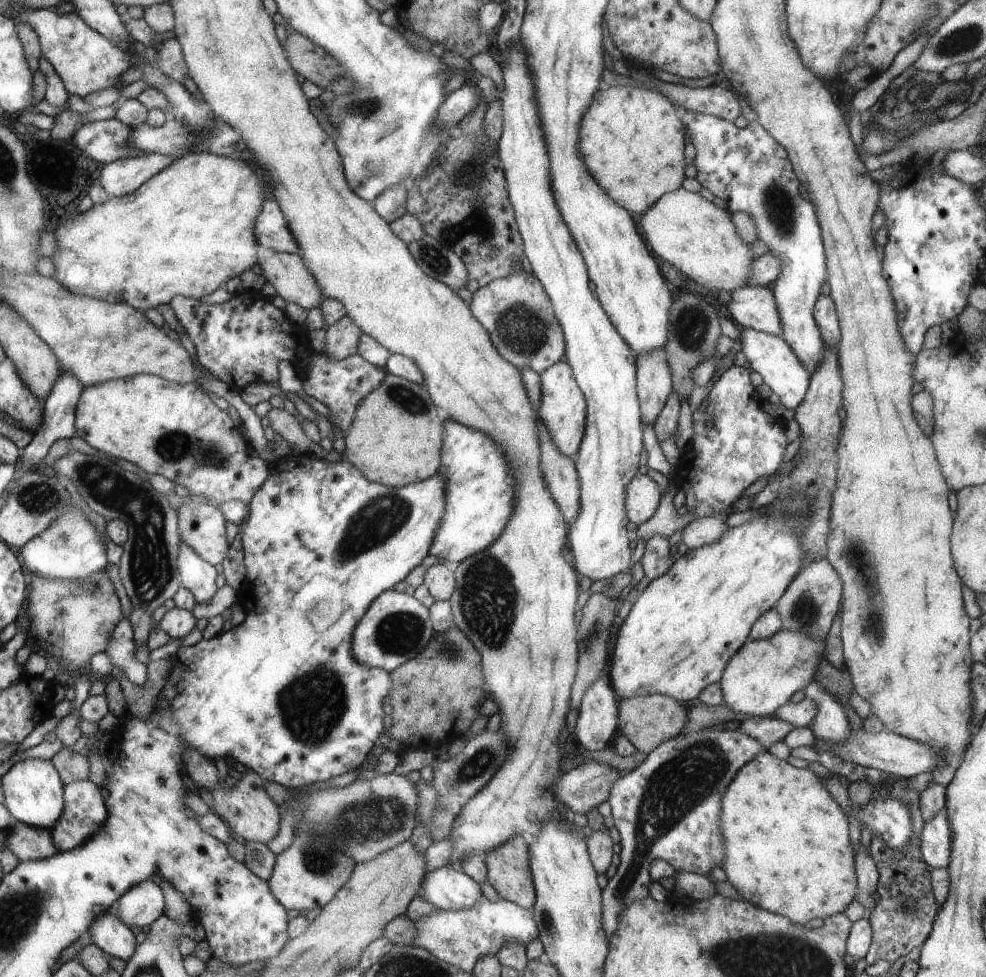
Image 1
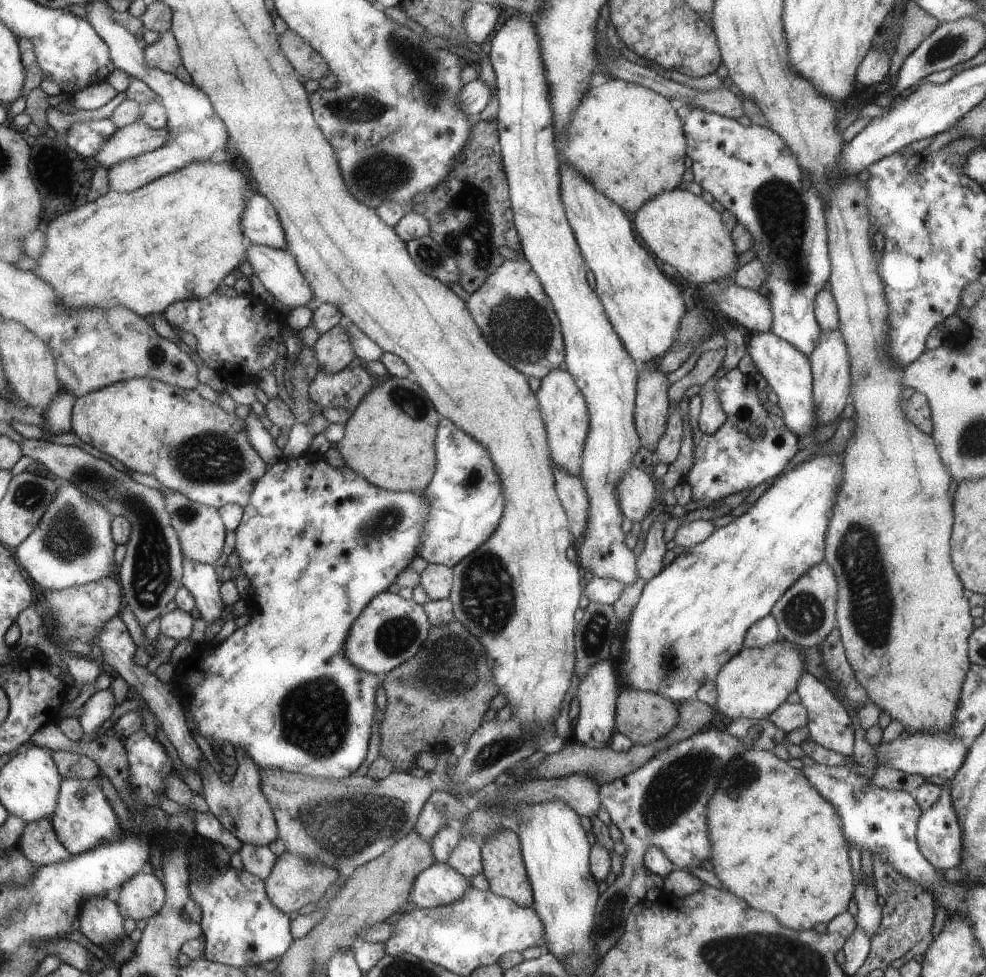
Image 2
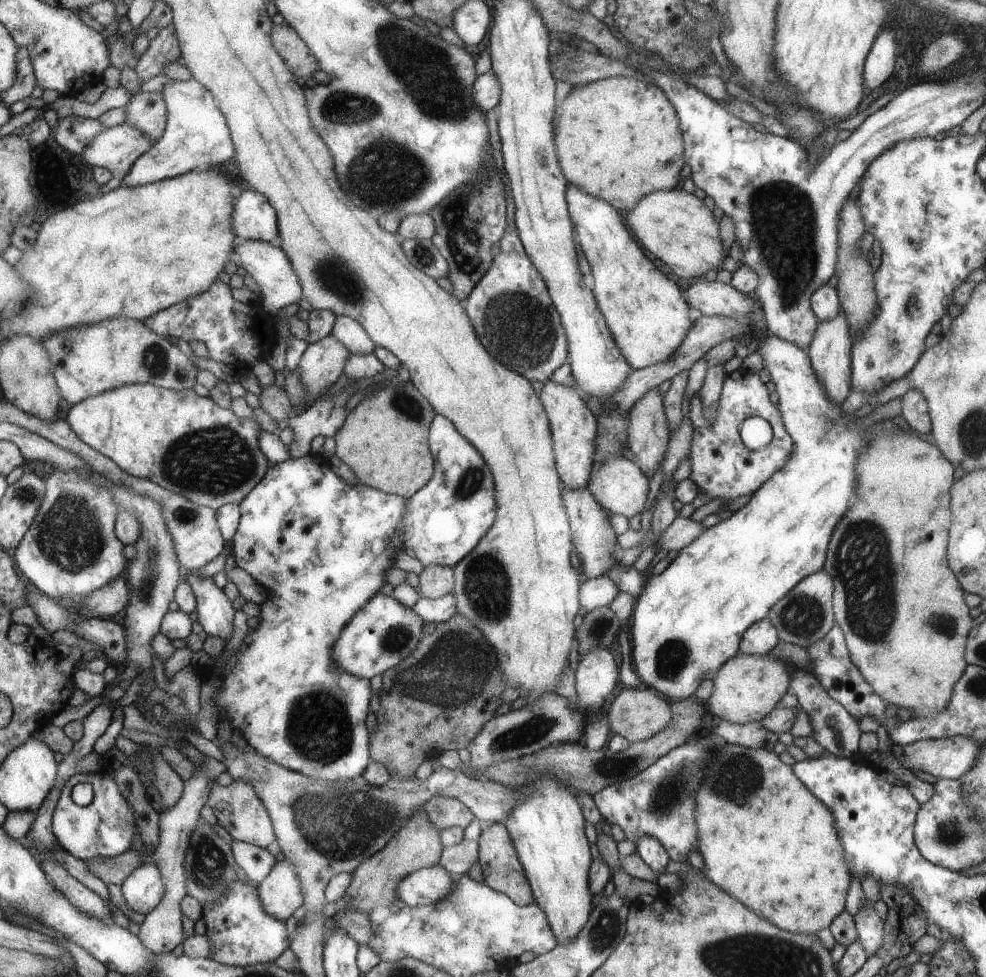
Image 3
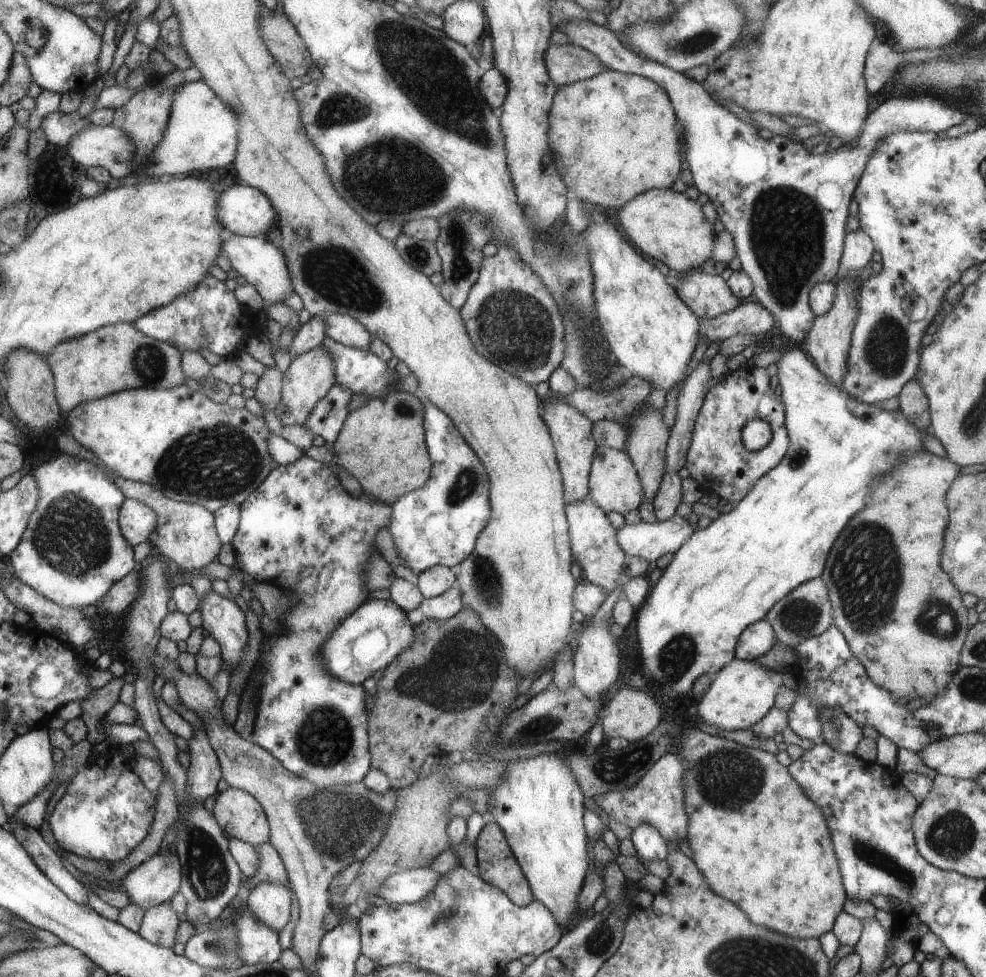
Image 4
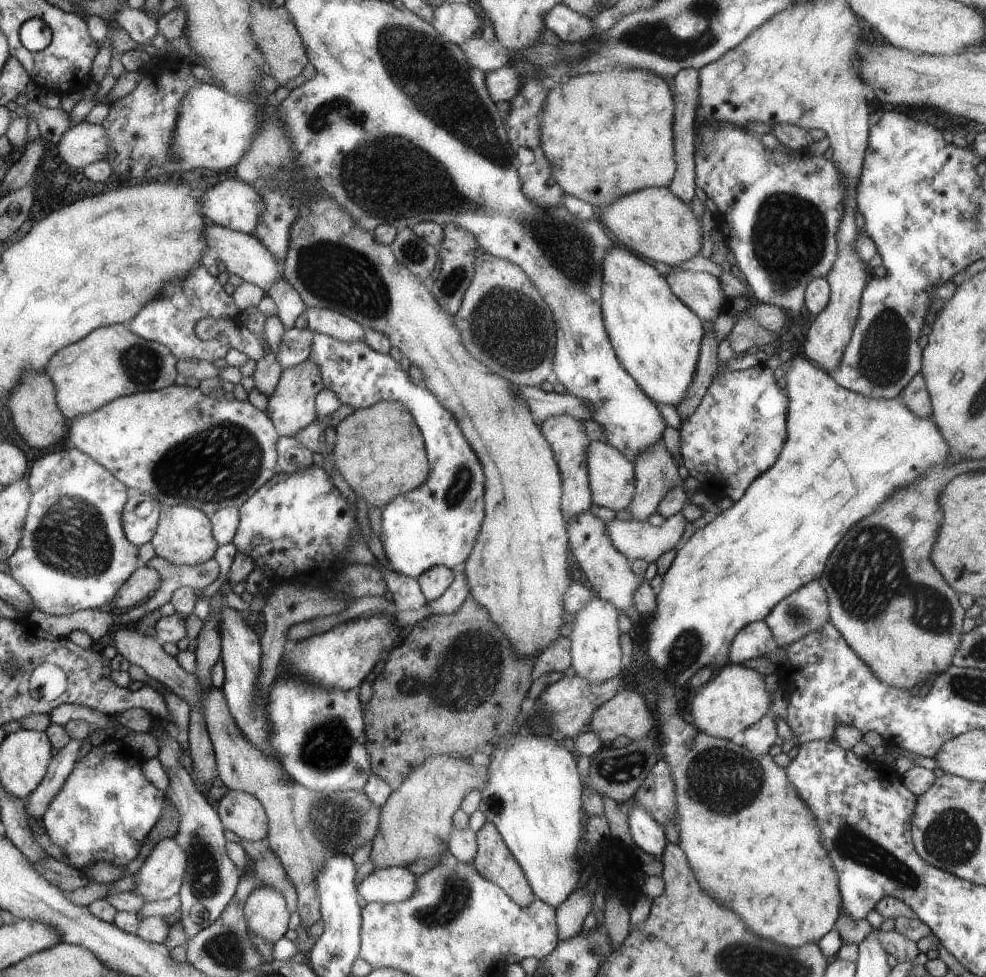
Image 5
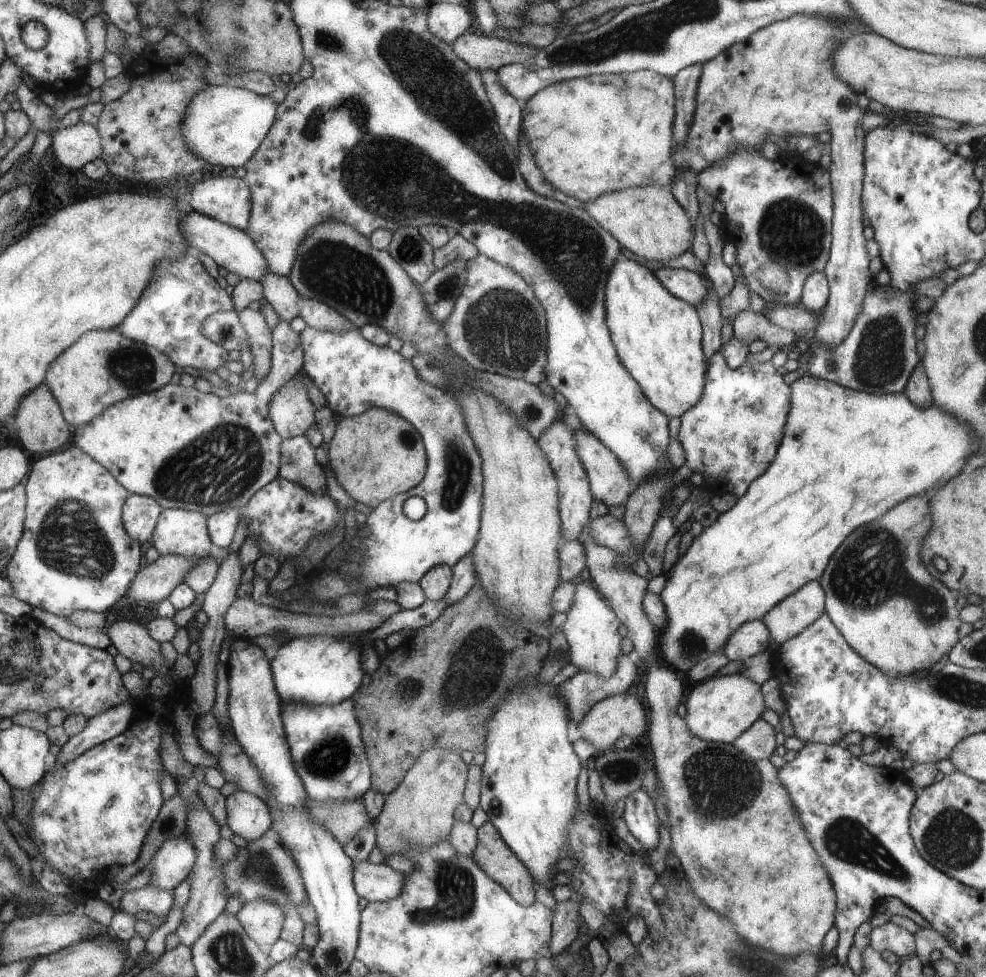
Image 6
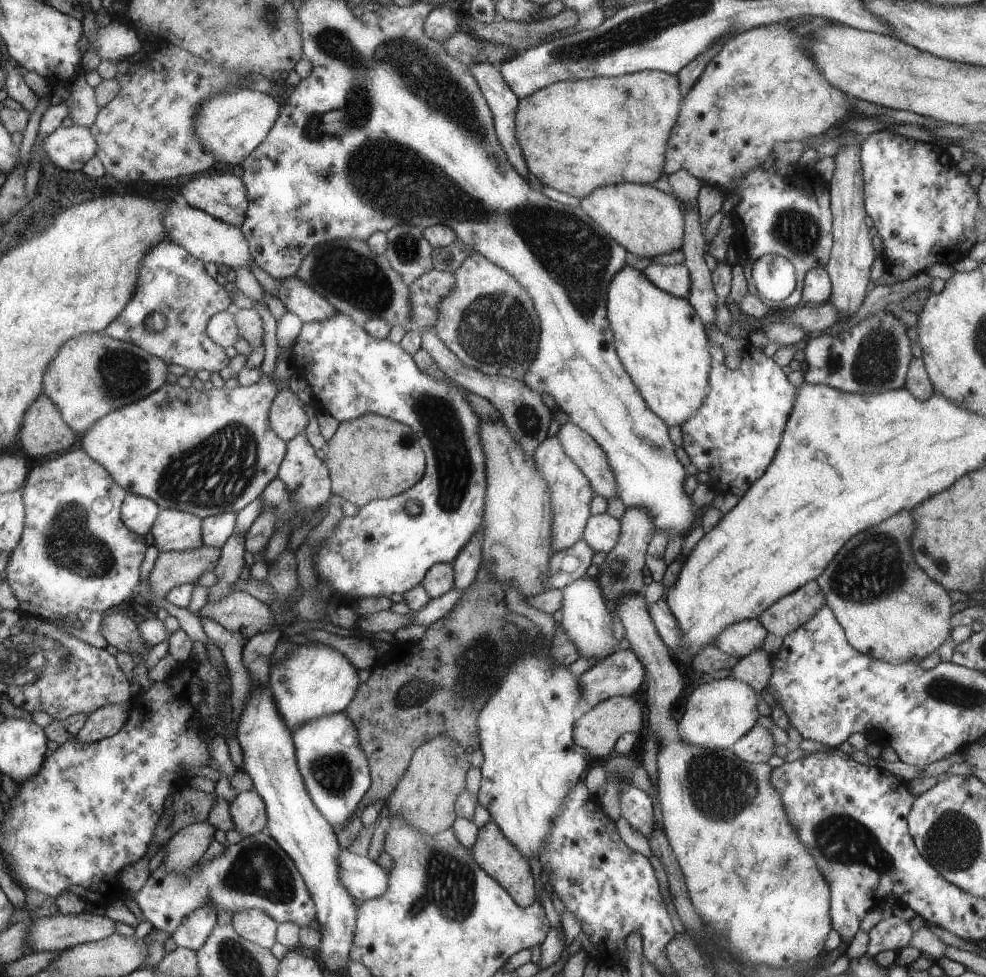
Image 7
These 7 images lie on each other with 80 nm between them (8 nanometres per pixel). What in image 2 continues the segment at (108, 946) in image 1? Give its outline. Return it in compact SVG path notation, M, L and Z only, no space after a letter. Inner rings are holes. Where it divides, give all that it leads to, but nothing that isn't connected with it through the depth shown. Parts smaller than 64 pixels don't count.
M107 897L87 899L78 924L84 936L101 948L128 937L124 930L124 917L120 915L117 904Z

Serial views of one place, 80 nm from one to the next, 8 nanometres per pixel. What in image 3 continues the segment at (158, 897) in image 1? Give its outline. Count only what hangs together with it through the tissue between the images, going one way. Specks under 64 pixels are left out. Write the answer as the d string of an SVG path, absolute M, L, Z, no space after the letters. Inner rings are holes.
M152 861L131 872L121 884L126 906L147 915L158 907L166 894L166 886L158 866Z

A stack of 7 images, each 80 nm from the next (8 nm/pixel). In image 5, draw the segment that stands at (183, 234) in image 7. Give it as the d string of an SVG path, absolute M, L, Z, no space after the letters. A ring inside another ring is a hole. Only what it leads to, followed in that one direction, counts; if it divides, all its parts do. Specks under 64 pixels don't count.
M209 221L205 231L207 232L207 245L211 254L216 259L219 258L224 262L229 274L237 274L244 282L259 286L265 294L276 281L284 279L283 264L275 256L275 253L272 253L271 249L256 235L241 233L216 223L210 223Z

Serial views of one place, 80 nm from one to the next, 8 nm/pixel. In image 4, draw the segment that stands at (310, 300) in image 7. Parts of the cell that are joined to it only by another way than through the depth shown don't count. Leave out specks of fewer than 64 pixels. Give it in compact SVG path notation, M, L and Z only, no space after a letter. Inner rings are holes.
M338 313L325 314L325 333L328 338L347 347L368 349L371 334L354 317Z

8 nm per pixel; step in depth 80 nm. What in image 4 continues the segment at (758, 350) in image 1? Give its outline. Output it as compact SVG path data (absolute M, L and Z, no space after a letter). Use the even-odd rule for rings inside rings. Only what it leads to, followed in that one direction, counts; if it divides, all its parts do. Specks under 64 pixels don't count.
M800 347L786 349L777 361L777 377L778 384L780 385L780 396L786 409L786 427L787 432L790 434L790 448L784 460L778 467L764 475L759 479L751 491L738 503L736 508L729 513L722 514L718 519L712 520L706 528L696 531L688 539L686 544L683 544L675 556L664 568L662 576L658 582L651 587L648 593L648 598L644 604L637 610L636 619L636 638L638 639L638 646L640 658L643 660L644 670L660 684L660 686L668 686L674 692L680 694L692 693L692 685L697 678L702 674L714 675L722 668L726 667L728 663L732 662L735 658L736 648L739 642L739 636L747 630L751 624L756 621L762 620L767 615L767 612L783 599L784 596L790 594L799 584L807 580L820 577L826 570L828 552L834 544L834 540L838 538L838 534L844 530L846 522L866 506L866 496L870 494L870 484L876 478L874 474L882 472L882 464L886 468L890 468L892 464L896 464L896 460L900 458L902 450L908 452L918 452L920 449L925 449L920 436L922 433L915 425L905 417L900 410L897 413L887 412L880 409L876 404L869 405L862 401L853 399L843 390L840 390L834 383L828 380L828 377L816 368L815 363L811 360L804 350Z

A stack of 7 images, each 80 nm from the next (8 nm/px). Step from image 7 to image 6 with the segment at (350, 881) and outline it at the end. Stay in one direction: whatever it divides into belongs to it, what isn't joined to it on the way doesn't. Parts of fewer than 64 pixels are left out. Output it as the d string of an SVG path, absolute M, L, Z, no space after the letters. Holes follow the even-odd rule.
M368 860L353 861L353 867L356 892L370 903L392 900L402 892L405 874L394 870L386 862L370 864Z

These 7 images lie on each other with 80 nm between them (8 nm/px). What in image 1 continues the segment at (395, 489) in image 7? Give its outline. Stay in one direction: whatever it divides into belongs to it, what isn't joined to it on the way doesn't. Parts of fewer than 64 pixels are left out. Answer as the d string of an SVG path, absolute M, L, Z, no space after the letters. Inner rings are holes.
M386 375L382 386L359 404L354 422L343 438L346 449L342 456L368 480L387 487L403 487L430 479L442 466L446 418L424 385Z

